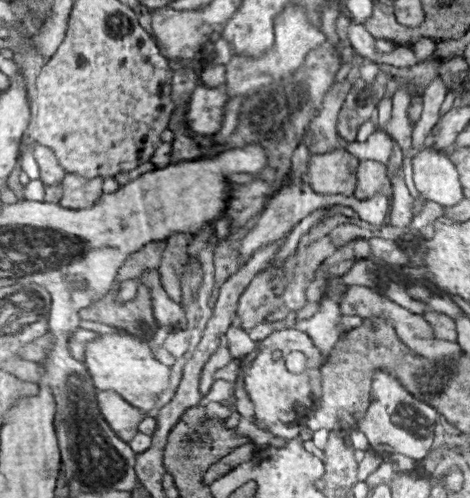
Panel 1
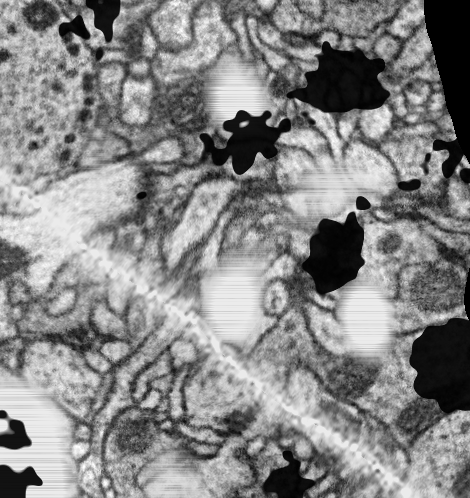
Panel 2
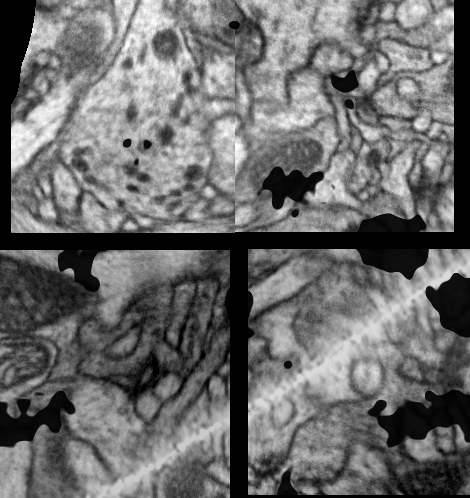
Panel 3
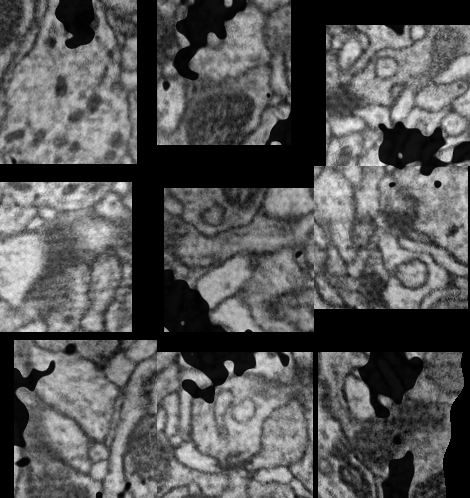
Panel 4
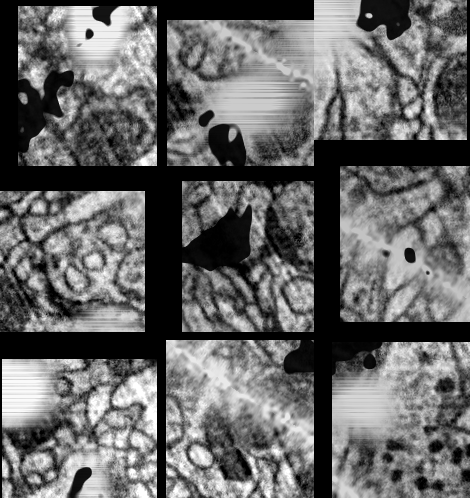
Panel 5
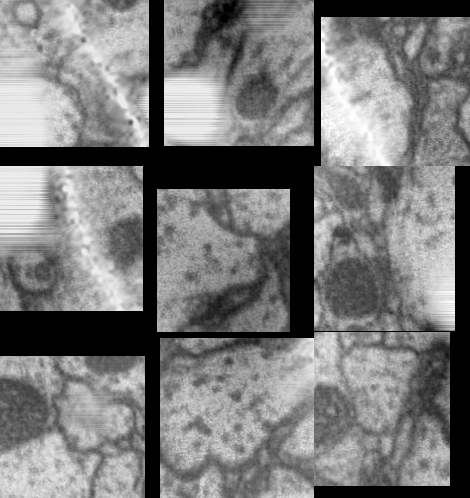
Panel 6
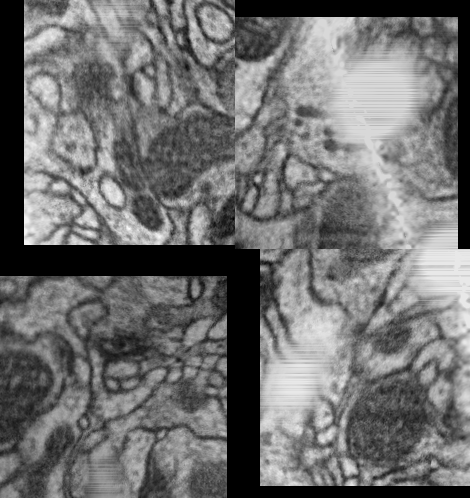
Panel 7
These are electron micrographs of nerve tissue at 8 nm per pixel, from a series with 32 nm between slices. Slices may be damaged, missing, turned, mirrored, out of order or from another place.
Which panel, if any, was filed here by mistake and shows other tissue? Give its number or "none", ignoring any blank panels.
6

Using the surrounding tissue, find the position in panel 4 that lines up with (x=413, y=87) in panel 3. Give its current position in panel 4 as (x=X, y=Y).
(x=394, y=68)

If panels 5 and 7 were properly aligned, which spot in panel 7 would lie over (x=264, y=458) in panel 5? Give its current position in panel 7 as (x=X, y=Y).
(x=175, y=209)

